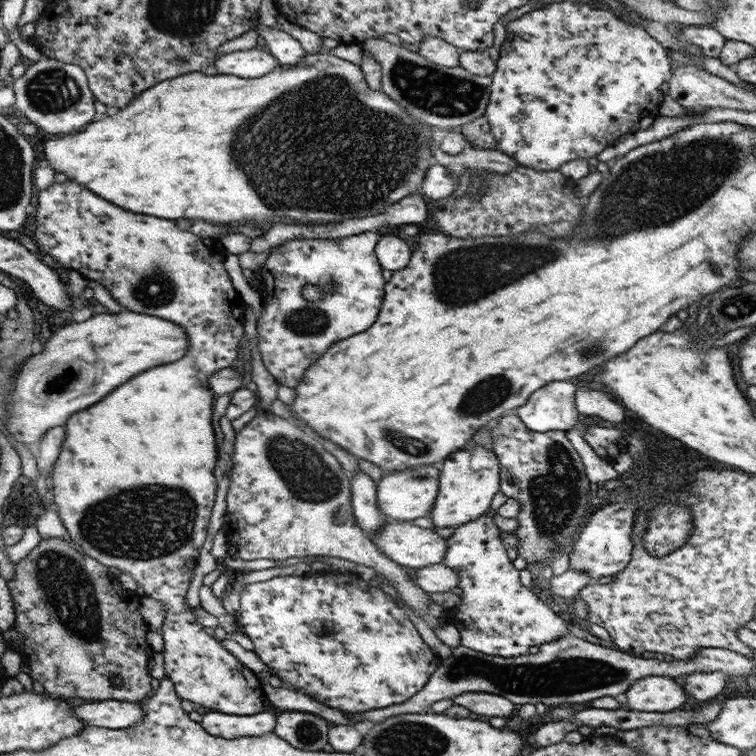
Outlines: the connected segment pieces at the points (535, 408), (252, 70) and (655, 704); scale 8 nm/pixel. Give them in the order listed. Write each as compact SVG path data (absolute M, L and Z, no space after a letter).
M552 381L532 393L532 396L517 408L517 415L534 432L564 430L568 432L578 424L580 413L575 405L576 386L570 381Z
M265 48L238 50L217 58L217 74L230 74L240 78L260 78L281 66Z
M672 677L640 678L625 694L628 708L640 712L670 712L686 702L684 688Z

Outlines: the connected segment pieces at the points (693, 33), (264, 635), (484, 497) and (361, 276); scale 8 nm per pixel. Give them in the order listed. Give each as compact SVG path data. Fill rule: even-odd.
M684 25L682 33L674 36L684 44L696 44L700 47L703 57L710 58L718 58L727 41L722 33L710 25Z
M330 571L330 573L324 576L315 574L307 574L306 576L276 576L270 580L246 585L241 592L237 604L240 607L235 615L235 622L238 625L237 631L243 632L252 640L254 643L253 651L256 653L256 656L266 666L274 668L281 682L286 682L286 686L290 684L290 689L296 688L296 691L304 692L318 702L335 709L340 709L343 712L368 712L368 710L386 708L387 706L406 702L424 688L426 681L439 667L437 656L434 655L430 646L424 642L412 621L407 618L405 610L399 601L390 591L370 586L365 576L358 580L350 572L340 573L334 571Z
M476 445L470 450L459 449L449 454L442 464L439 472L439 486L436 501L430 510L429 516L436 528L459 527L460 525L472 522L483 515L489 514L494 496L500 491L500 464L496 454L490 449Z
M372 230L342 238L288 240L270 249L272 253L266 258L266 263L260 271L262 282L260 293L264 311L257 317L256 328L262 362L279 385L294 390L306 376L310 366L325 354L327 348L338 341L368 330L374 324L385 293L383 269L374 252L378 239L380 233ZM306 284L318 288L330 288L334 284L334 290L324 291L324 295L318 301L308 301L302 297L302 290Z

